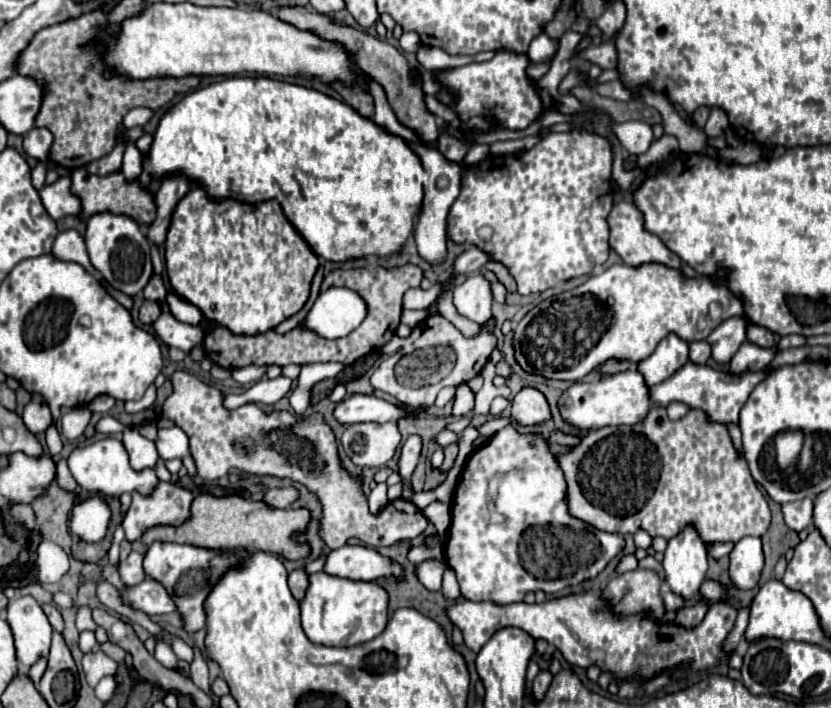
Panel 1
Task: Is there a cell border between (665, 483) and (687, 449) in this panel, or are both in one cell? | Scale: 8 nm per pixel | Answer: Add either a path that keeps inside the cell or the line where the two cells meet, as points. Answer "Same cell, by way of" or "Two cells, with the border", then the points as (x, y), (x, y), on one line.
Same cell, by way of (665, 474)

